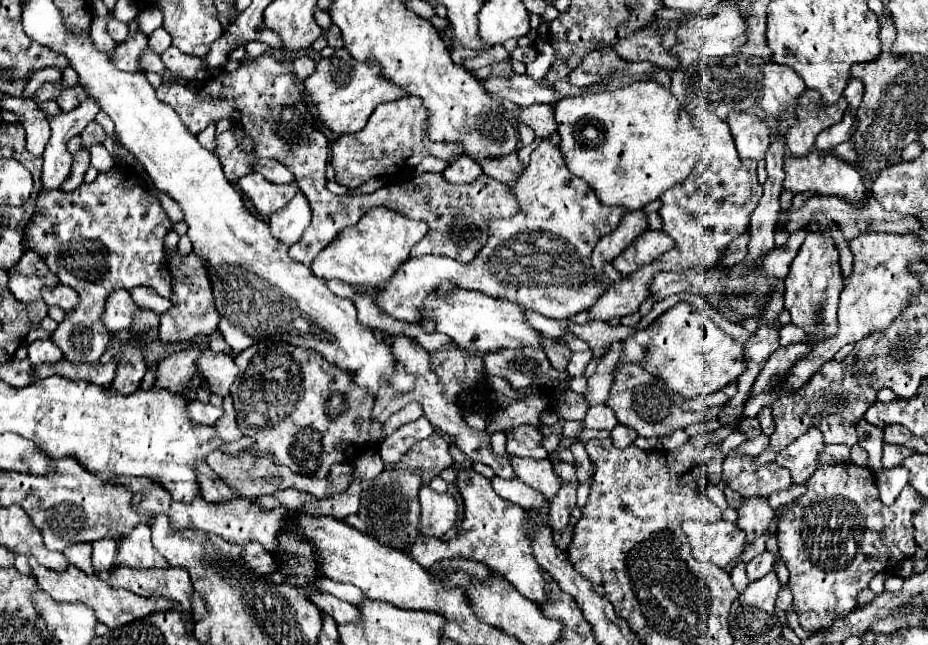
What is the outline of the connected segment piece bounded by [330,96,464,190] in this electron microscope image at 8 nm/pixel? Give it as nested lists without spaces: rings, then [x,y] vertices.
[[[404,96],[390,104],[380,104],[360,132],[340,134],[334,140],[330,164],[336,170],[336,182],[354,190],[372,176],[388,174],[388,168],[392,170],[392,166],[406,164],[414,168],[426,156],[436,156],[450,164],[464,154],[464,146],[460,142],[432,142],[426,134],[426,124],[428,110],[418,96]]]

